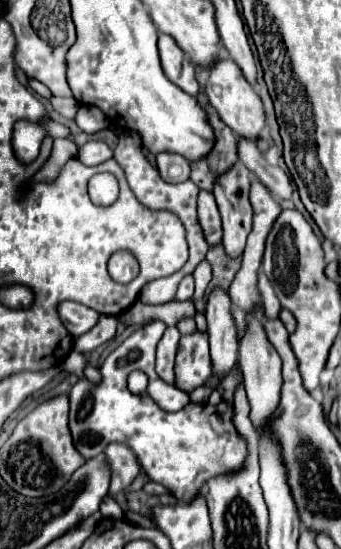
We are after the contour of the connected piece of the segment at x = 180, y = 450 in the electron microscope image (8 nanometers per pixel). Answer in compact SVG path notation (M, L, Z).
M147 324L131 334L115 352L107 356L101 366L103 382L91 384L85 376L71 390L69 430L75 448L93 458L105 450L107 444L117 442L129 446L139 460L141 470L153 480L173 492L179 502L195 498L209 478L223 472L239 470L245 462L245 442L233 428L233 406L221 402L221 416L217 406L187 404L179 412L161 410L147 394L135 396L127 388L127 376L133 370L155 370L155 348L165 332L165 324Z

